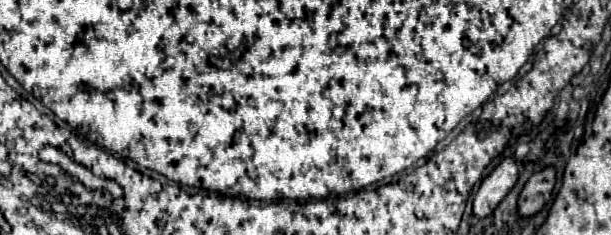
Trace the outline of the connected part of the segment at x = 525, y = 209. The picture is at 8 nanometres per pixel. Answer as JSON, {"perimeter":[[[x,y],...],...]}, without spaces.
{"perimeter":[[[547,166],[547,168],[535,172],[519,194],[519,214],[521,216],[537,214],[545,206],[547,194],[551,196],[553,186],[555,186],[555,168],[553,166]]]}

